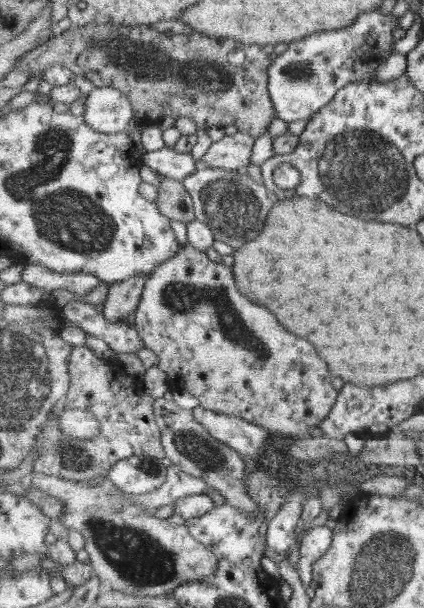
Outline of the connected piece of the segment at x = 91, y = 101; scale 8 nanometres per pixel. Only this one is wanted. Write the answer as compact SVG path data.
M94 87L86 97L86 122L96 130L117 134L126 131L134 118L128 95L114 87Z

